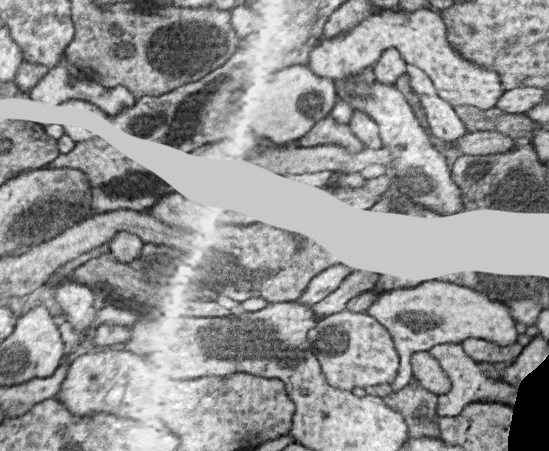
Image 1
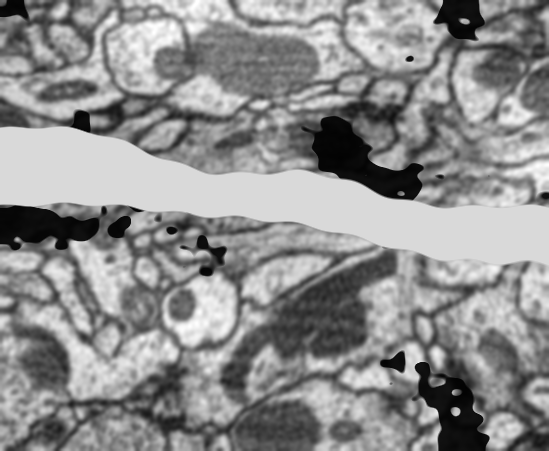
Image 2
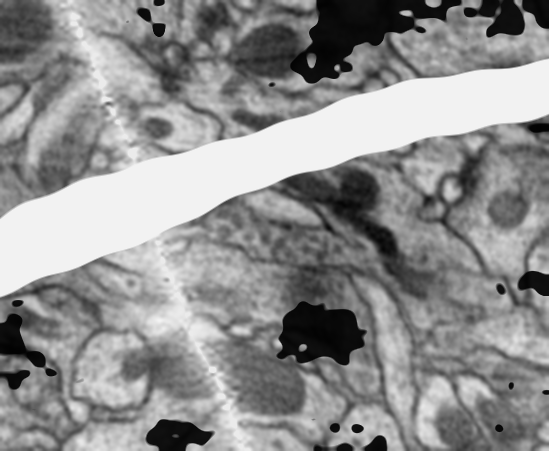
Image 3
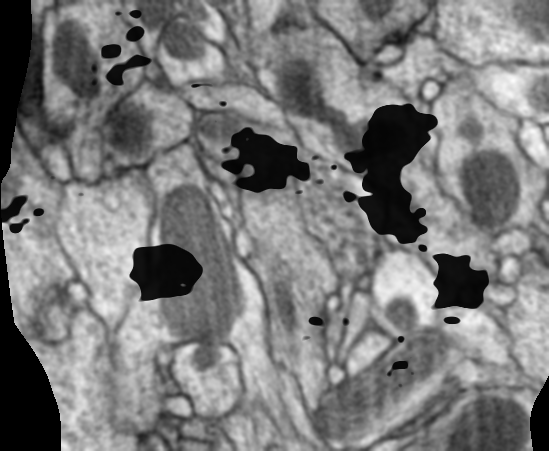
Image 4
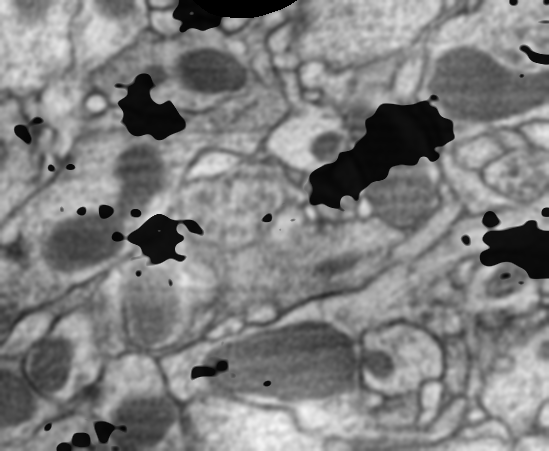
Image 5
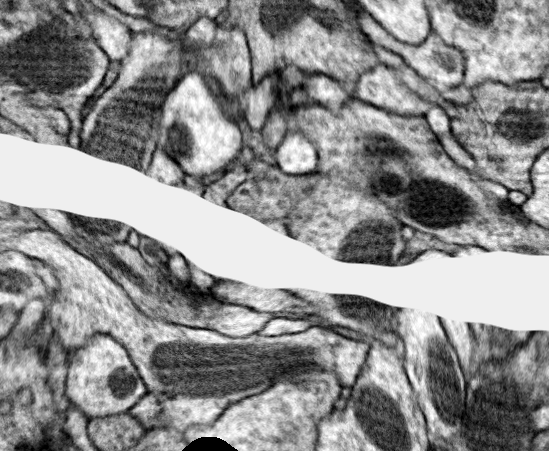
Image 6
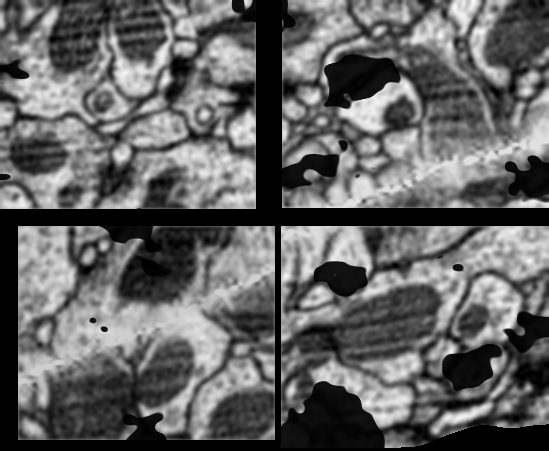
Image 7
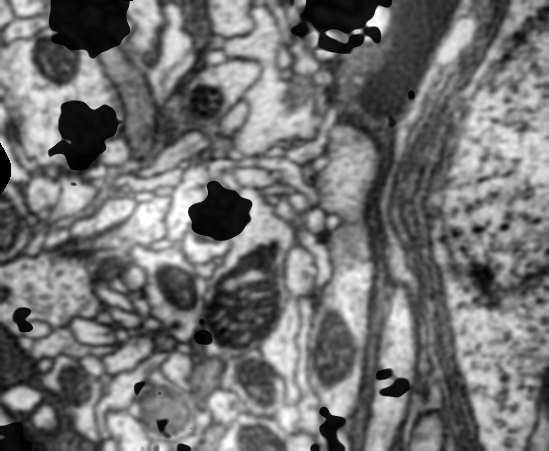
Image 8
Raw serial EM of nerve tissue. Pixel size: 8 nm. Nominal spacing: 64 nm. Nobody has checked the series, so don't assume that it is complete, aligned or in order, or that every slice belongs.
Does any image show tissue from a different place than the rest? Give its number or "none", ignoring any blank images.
8

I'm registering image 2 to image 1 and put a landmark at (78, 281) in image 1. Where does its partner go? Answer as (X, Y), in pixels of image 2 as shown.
(435, 138)

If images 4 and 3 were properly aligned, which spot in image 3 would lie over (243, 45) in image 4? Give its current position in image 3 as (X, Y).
(454, 352)

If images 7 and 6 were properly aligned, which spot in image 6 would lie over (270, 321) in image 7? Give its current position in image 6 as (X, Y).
(352, 300)

